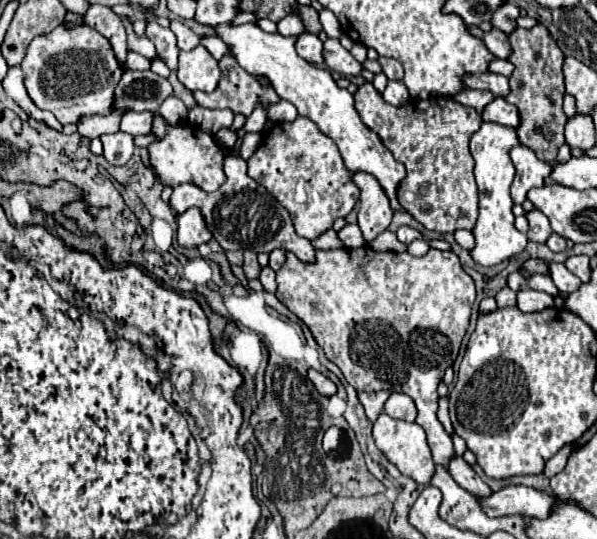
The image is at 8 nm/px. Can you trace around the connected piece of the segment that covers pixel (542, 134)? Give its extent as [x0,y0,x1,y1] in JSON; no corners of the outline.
[505,24,567,162]

